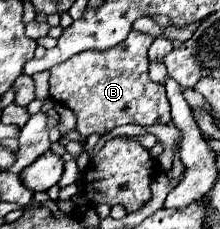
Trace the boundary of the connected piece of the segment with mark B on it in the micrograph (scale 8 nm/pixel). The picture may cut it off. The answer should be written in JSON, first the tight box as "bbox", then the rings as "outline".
{"bbox":[49,29,171,137],"outline":[[[131,29],[121,45],[105,51],[83,51],[59,65],[49,69],[49,95],[55,103],[69,107],[77,117],[77,133],[89,137],[93,133],[107,135],[115,127],[125,123],[137,125],[167,125],[171,123],[169,101],[165,97],[165,87],[149,79],[147,49],[153,37]]]}

